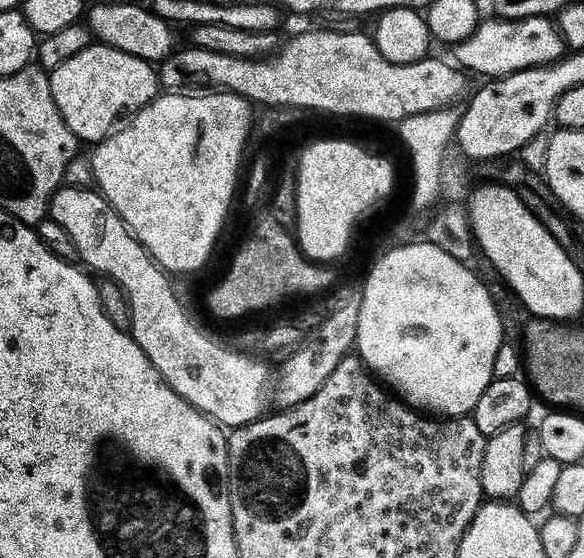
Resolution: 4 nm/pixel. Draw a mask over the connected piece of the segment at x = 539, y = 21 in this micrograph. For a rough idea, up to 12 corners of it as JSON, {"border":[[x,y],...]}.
{"border":[[548,16],[482,20],[456,64],[496,79],[551,65],[567,46]]}

